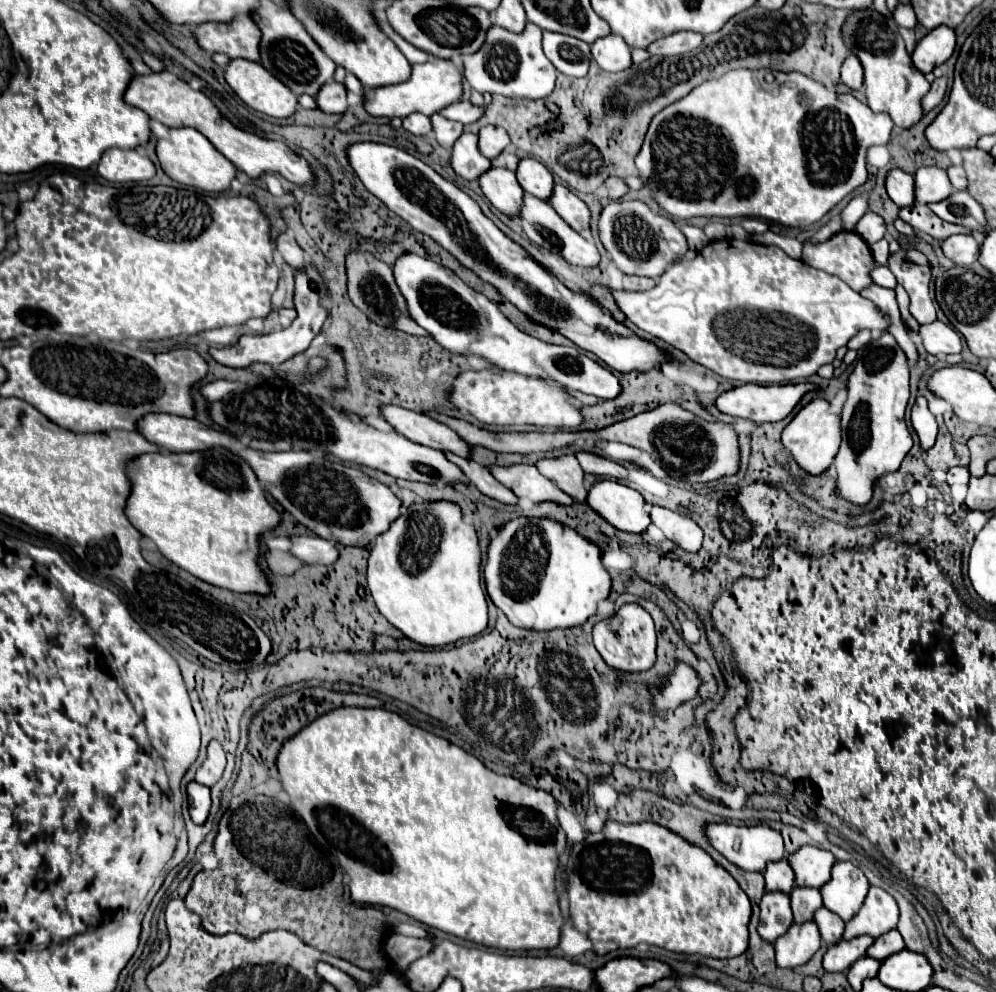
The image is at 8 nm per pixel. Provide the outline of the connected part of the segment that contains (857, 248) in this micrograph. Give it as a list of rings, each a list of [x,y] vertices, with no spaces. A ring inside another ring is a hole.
[[[846,231],[834,234],[832,238],[824,240],[824,242],[804,242],[802,248],[802,260],[818,270],[824,270],[828,274],[834,274],[838,278],[842,278],[847,285],[853,290],[860,292],[869,287],[873,281],[870,272],[878,266],[878,262],[874,260],[869,245],[862,240],[857,232]]]

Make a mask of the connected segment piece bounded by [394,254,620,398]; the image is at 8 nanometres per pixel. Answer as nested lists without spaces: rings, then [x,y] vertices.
[[[404,254],[396,260],[394,278],[408,302],[408,312],[412,318],[444,350],[452,354],[480,356],[500,370],[520,372],[534,378],[554,378],[554,382],[562,382],[566,388],[574,388],[596,398],[616,398],[616,394],[620,394],[618,378],[608,368],[580,354],[576,348],[542,342],[518,330],[492,300],[466,286],[452,270],[444,268],[442,264],[416,254]]]

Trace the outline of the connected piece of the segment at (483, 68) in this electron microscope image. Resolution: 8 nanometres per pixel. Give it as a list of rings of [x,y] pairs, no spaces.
[[[528,22],[524,34],[512,34],[500,26],[492,26],[488,30],[484,46],[476,54],[462,56],[464,74],[470,86],[478,92],[494,92],[516,98],[544,98],[554,90],[556,68],[542,52],[542,30]]]

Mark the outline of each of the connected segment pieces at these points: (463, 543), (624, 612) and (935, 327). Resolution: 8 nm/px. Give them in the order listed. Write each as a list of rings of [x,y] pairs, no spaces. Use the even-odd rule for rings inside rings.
[[[418,500],[392,522],[388,532],[380,534],[368,558],[368,586],[382,616],[400,628],[410,640],[424,646],[446,646],[460,638],[470,638],[486,630],[488,604],[480,584],[482,550],[478,532],[464,520],[462,508],[450,500]]]
[[[624,604],[612,618],[594,626],[594,644],[608,666],[622,672],[648,670],[656,660],[656,630],[652,616],[640,604]]]
[[[936,320],[930,324],[920,326],[920,338],[924,342],[924,348],[928,354],[934,354],[938,358],[944,358],[946,354],[958,354],[962,350],[960,334],[946,326],[944,322]]]

